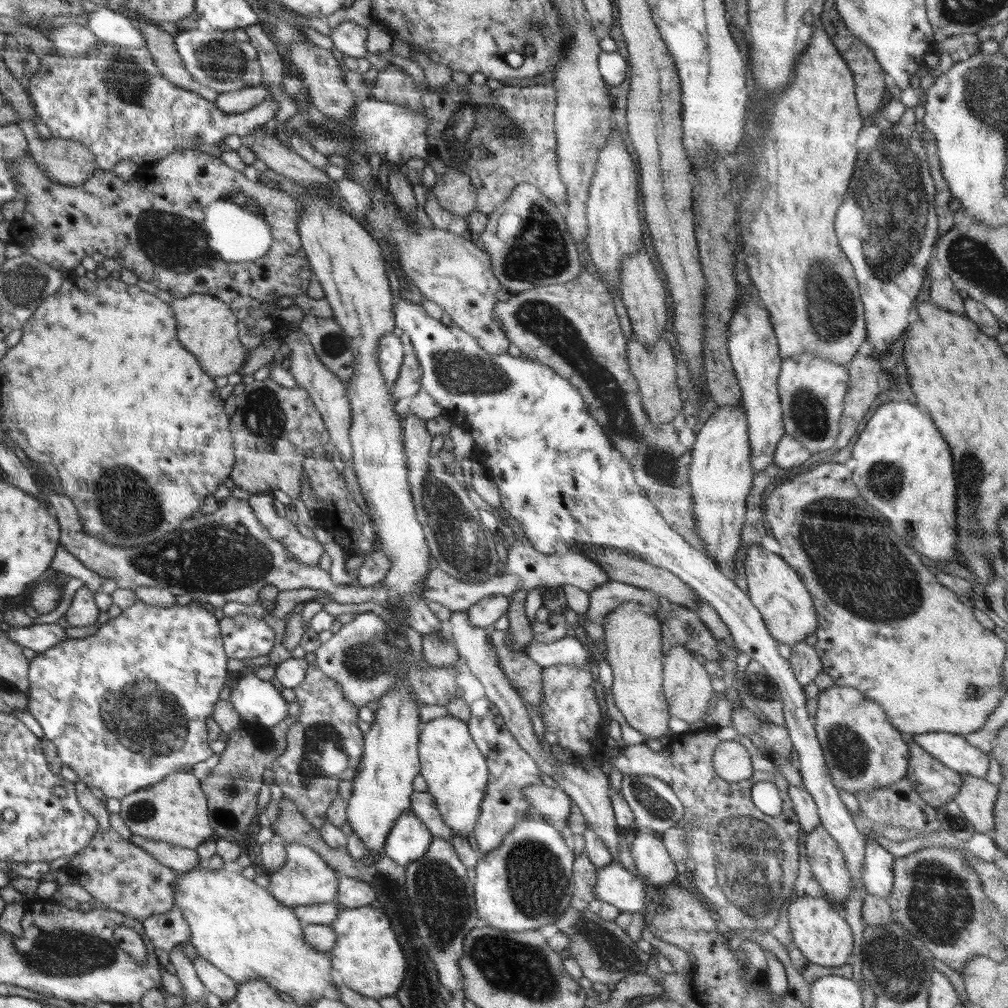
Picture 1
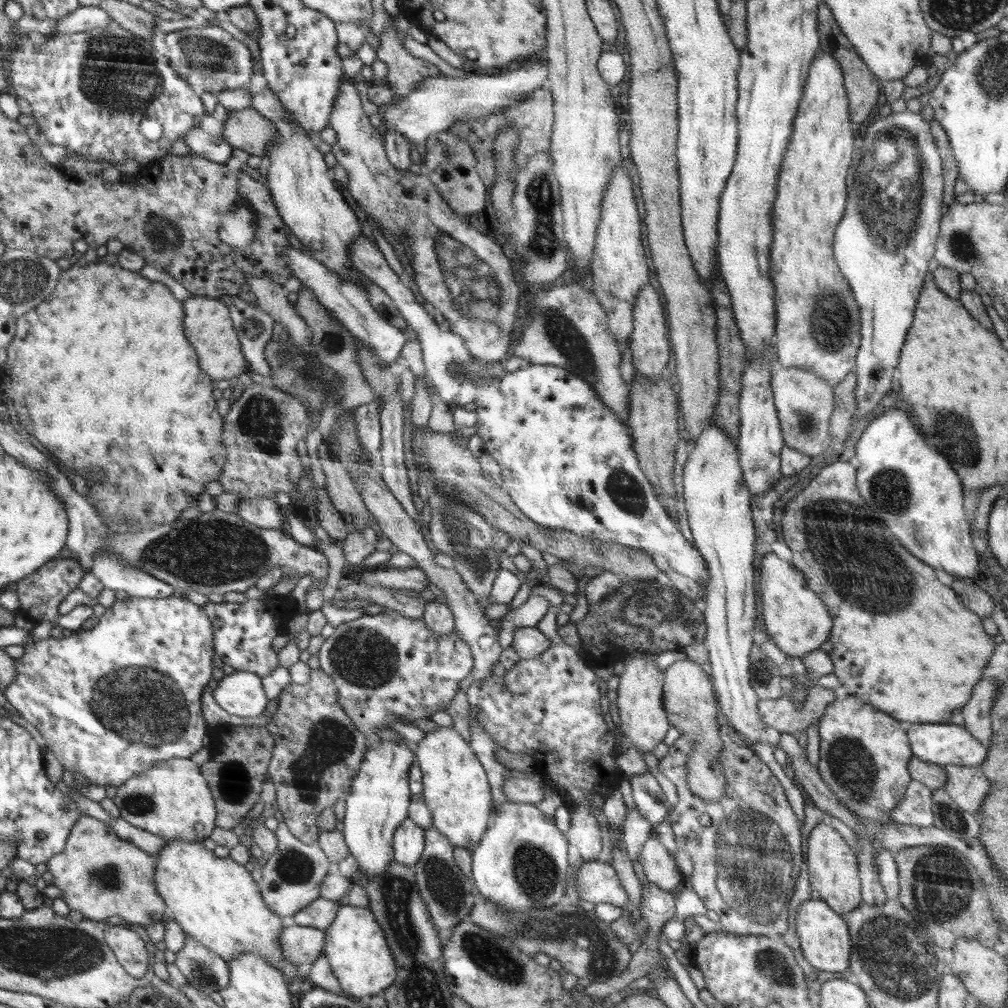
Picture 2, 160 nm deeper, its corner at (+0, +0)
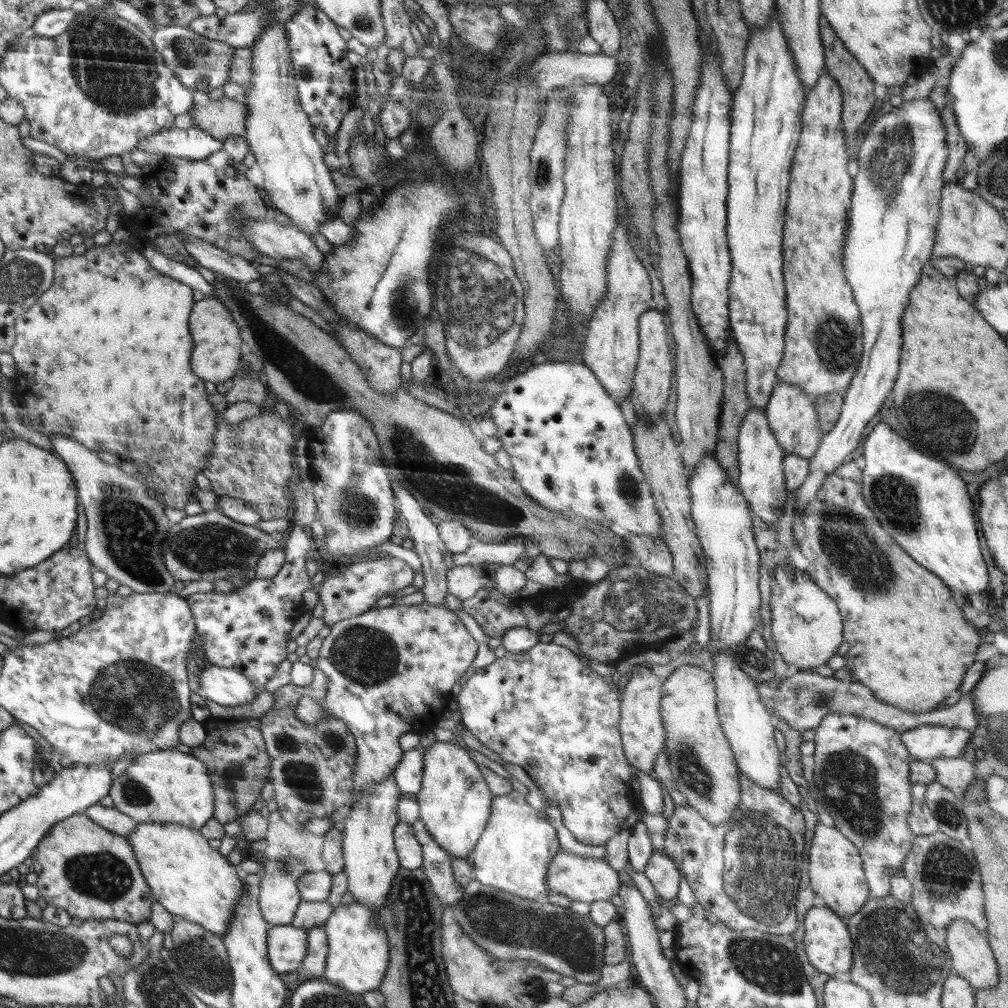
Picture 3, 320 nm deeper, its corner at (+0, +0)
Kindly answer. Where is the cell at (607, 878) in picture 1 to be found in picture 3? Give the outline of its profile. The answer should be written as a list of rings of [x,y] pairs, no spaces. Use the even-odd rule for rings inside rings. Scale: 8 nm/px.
[[[562,850],[552,858],[545,885],[554,898],[564,895],[572,901],[596,902],[597,900],[610,900],[611,896],[619,894],[621,882],[619,873],[604,860],[584,858],[574,854],[564,853]]]

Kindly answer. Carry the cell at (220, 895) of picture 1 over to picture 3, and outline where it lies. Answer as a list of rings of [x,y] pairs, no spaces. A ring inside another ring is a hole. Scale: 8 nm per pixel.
[[[140,822],[126,839],[135,848],[136,860],[155,901],[174,917],[200,923],[222,939],[246,884],[240,869],[228,864],[220,852],[212,850],[199,831],[181,824]]]

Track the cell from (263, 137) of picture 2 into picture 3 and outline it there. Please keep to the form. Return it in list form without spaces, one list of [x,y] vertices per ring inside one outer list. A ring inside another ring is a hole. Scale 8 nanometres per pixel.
[[[222,96],[207,105],[195,105],[188,110],[193,126],[201,128],[214,138],[223,141],[227,136],[239,136],[245,140],[247,132],[247,106],[242,100]]]

